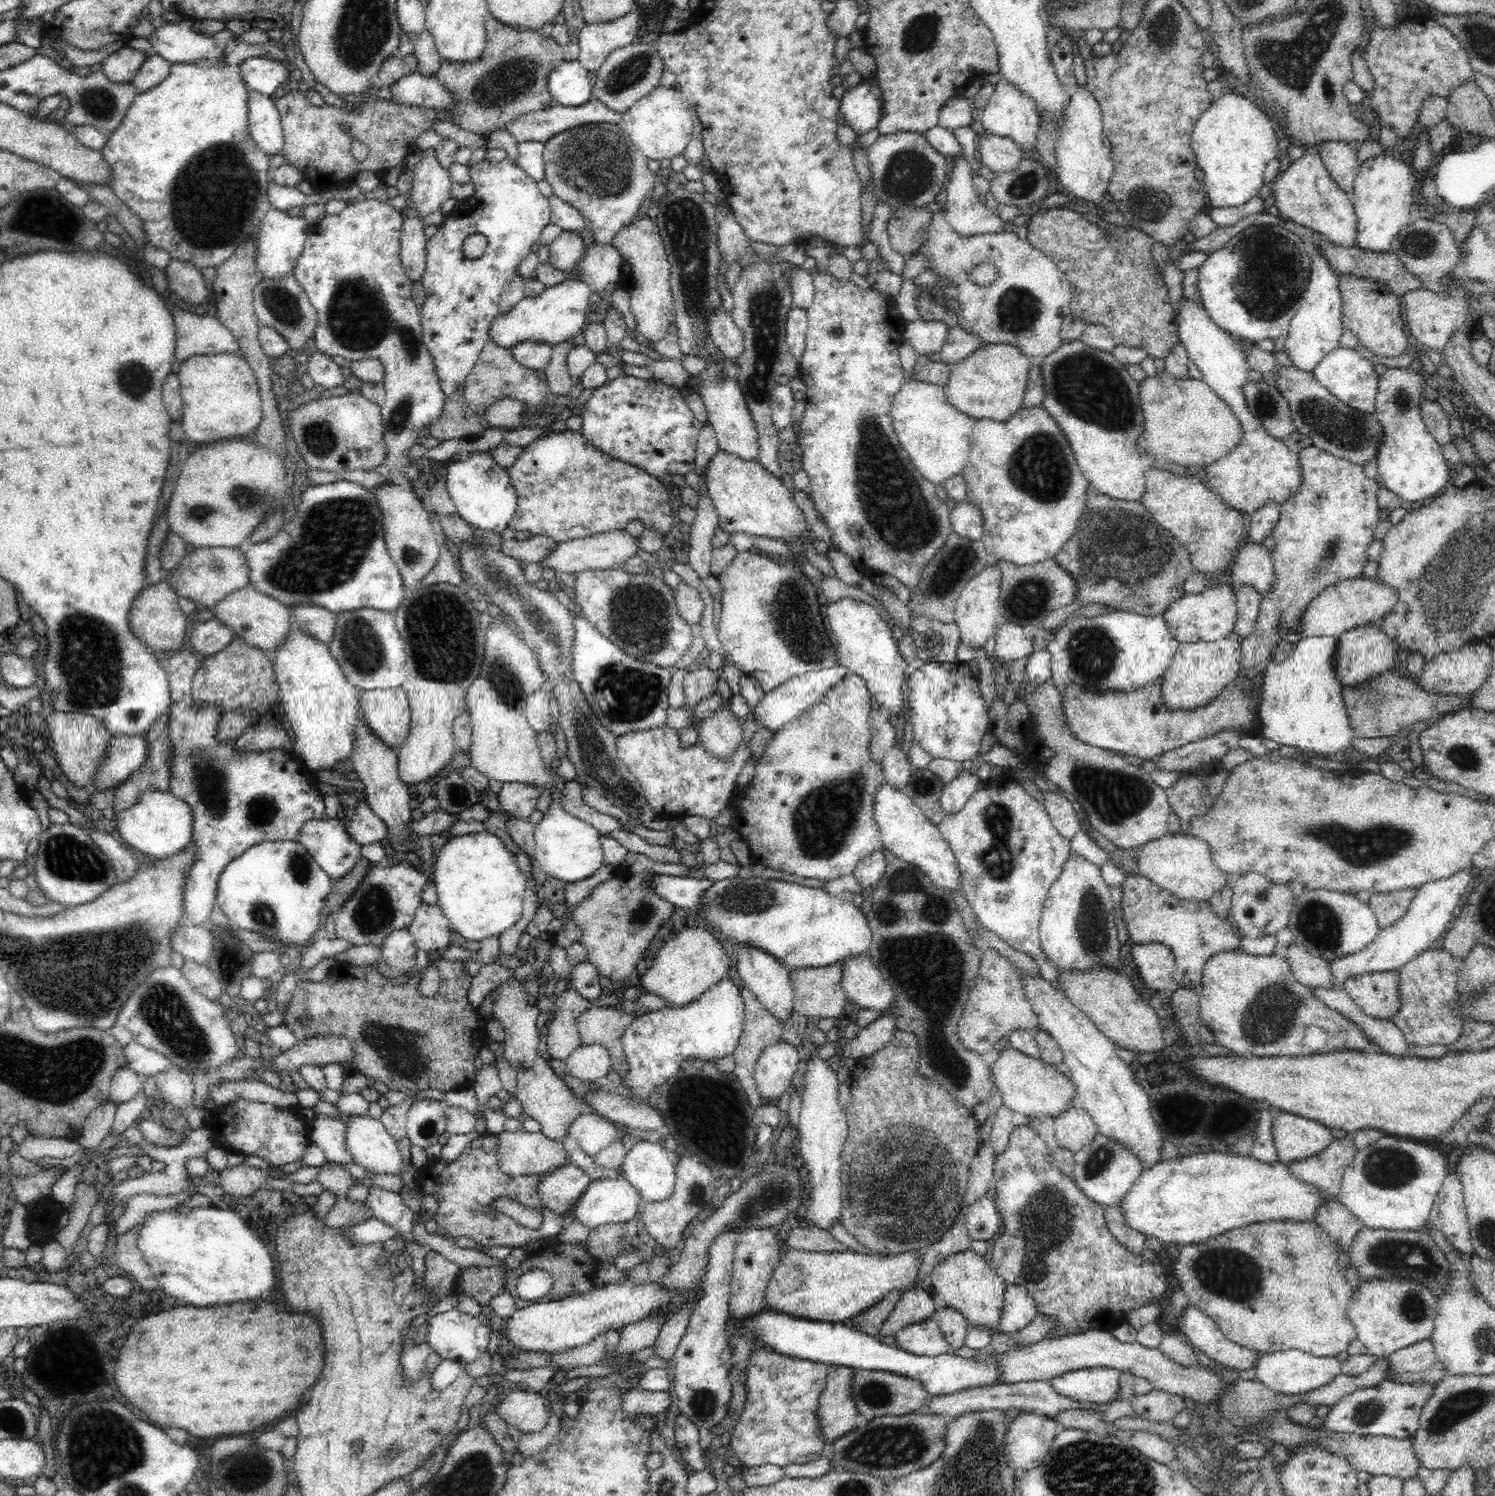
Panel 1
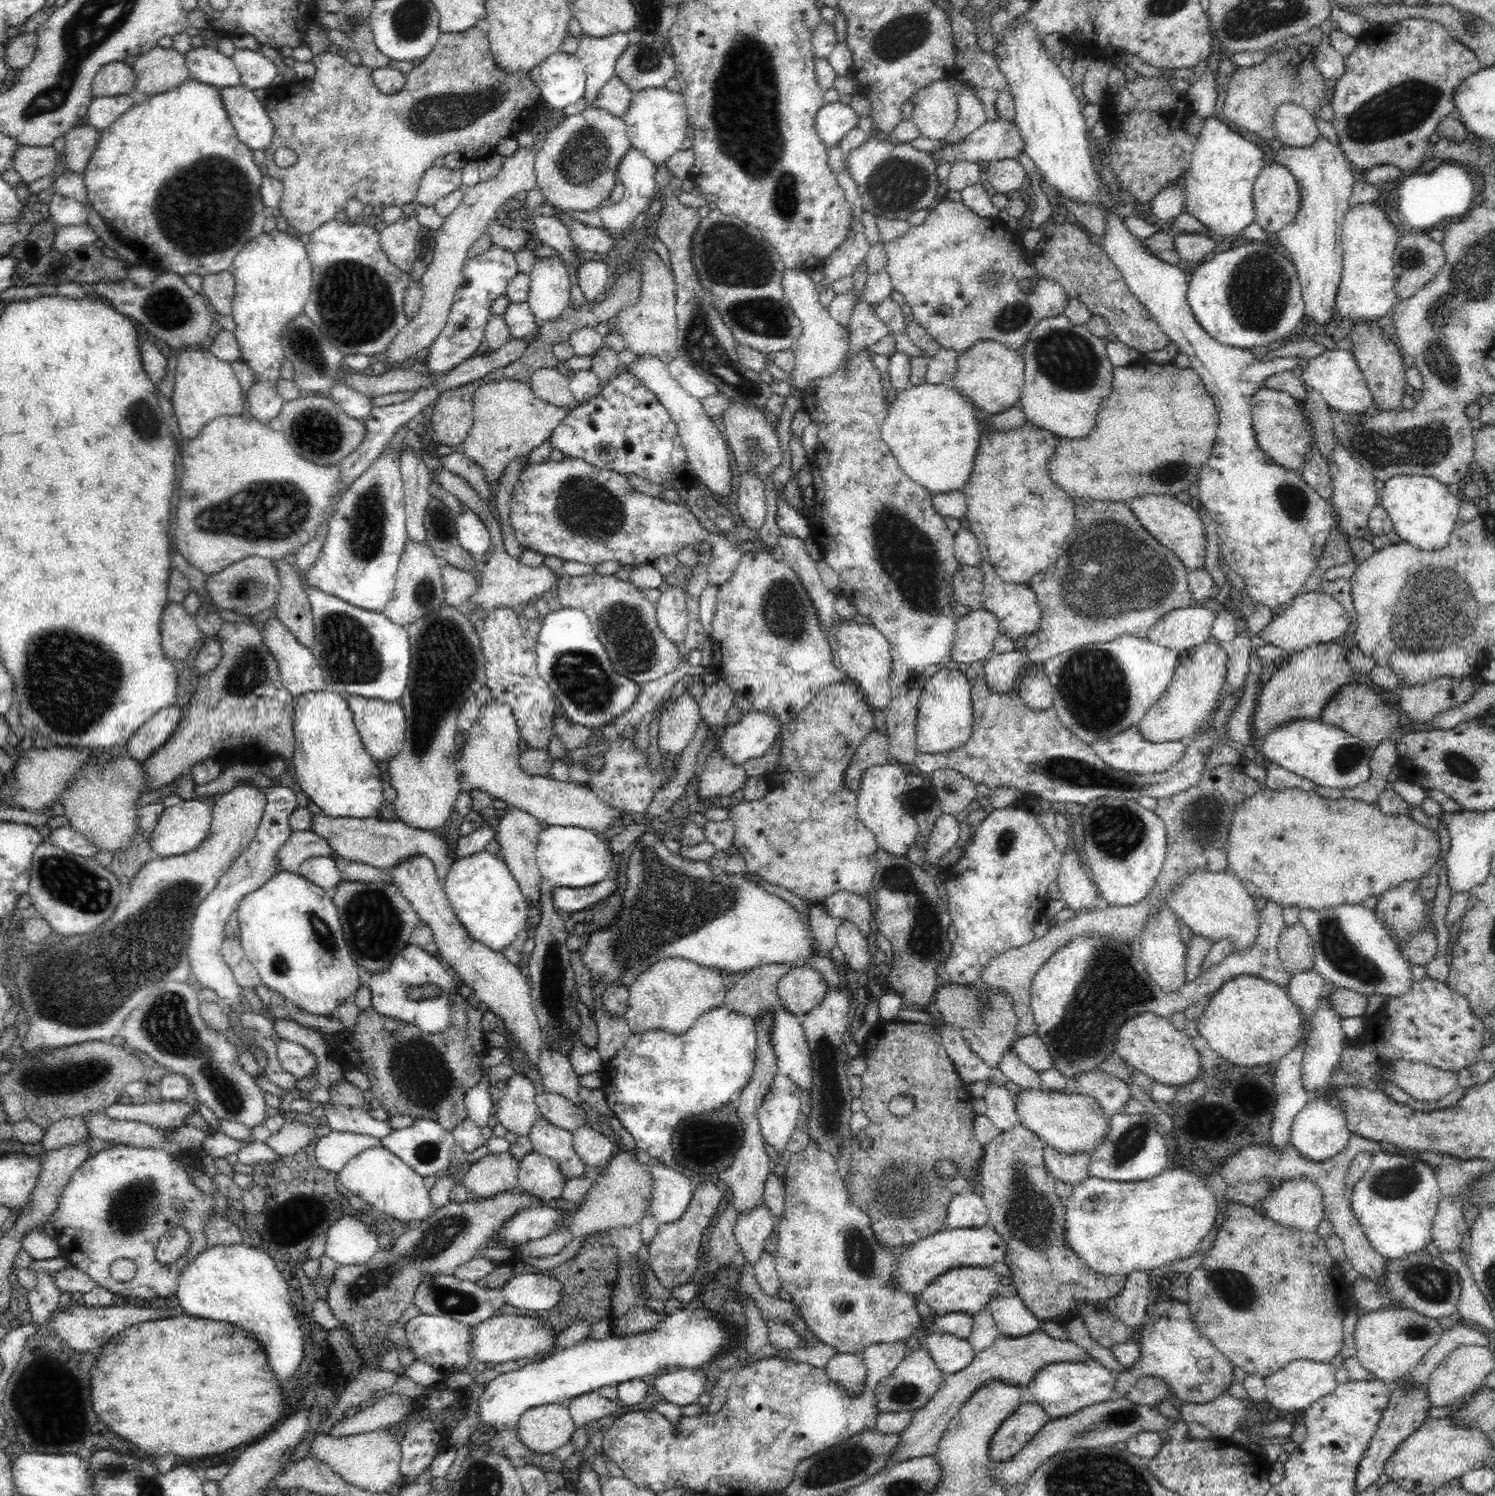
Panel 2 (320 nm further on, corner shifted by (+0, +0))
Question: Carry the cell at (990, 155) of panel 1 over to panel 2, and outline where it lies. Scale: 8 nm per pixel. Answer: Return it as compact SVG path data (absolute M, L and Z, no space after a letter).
M1016 159L993 161L984 168L988 174L986 183L998 194L1018 191L1028 181L1027 173Z

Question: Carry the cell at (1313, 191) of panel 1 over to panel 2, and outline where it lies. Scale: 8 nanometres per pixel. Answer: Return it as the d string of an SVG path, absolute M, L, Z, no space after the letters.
M1277 162L1264 166L1255 178L1252 194L1254 222L1273 237L1298 213L1300 192L1294 180L1292 174Z

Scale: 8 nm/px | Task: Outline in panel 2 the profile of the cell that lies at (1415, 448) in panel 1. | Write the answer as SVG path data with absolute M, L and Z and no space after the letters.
M1395 476L1389 478L1382 491L1379 492L1379 504L1386 509L1392 526L1400 541L1414 546L1414 549L1420 551L1434 552L1442 550L1448 542L1454 527L1459 520L1459 506L1463 499L1454 497L1448 486L1436 481L1432 477L1426 476Z

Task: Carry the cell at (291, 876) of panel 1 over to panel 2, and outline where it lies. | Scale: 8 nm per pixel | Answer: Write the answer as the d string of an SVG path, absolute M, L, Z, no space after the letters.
M280 871L274 874L268 882L261 888L245 896L239 904L239 907L235 913L236 921L239 925L239 940L241 946L244 949L245 957L252 963L252 966L256 969L258 977L260 977L261 984L264 984L268 990L274 990L274 993L278 993L283 996L286 1006L291 1009L299 1009L308 1014L314 1014L314 1016L332 1016L337 1014L337 1008L348 1000L348 998L354 998L356 991L362 986L360 978L358 976L358 964L354 960L351 953L351 948L348 942L345 940L343 934L343 928L341 925L340 915L335 903L328 898L326 891L318 886L315 886L312 881L306 881L302 878L302 875L298 873L290 873L290 871Z

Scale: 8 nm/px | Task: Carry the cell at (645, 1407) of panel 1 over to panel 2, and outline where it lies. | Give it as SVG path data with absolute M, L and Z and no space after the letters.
M597 1391L577 1396L567 1405L577 1429L612 1414L621 1406L619 1401L610 1401Z

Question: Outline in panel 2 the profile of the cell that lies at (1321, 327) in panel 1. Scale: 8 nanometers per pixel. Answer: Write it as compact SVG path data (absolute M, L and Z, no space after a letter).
M1320 134L1314 145L1300 148L1282 145L1275 155L1275 162L1282 164L1295 179L1300 203L1294 220L1274 234L1274 238L1286 248L1297 273L1306 318L1324 324L1330 322L1334 314L1334 298L1343 268L1342 225L1350 209L1356 171L1347 162L1340 146Z

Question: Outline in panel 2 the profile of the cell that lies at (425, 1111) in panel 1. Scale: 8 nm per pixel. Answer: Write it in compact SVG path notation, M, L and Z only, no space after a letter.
M420 1118L410 1128L393 1131L388 1138L382 1139L383 1148L394 1154L411 1170L422 1178L436 1175L453 1167L450 1153L455 1146L451 1132L444 1130L438 1122Z

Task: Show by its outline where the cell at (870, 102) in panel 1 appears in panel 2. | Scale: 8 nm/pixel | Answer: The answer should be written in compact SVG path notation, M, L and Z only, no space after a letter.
M839 101L820 106L814 116L815 130L819 140L827 146L827 149L838 146L842 138L859 124L860 120L854 111L854 107Z

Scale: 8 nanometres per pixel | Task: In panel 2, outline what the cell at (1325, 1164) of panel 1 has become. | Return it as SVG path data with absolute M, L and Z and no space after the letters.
M1298 1177L1276 1187L1261 1206L1275 1224L1293 1232L1315 1232L1325 1218L1320 1187Z

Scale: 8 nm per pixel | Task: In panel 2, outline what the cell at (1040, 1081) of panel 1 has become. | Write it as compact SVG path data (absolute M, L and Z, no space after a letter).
M1040 1089L1023 1090L1020 1096L1016 1098L1015 1104L1018 1117L1020 1117L1020 1124L1040 1140L1043 1140L1045 1145L1067 1156L1076 1156L1076 1154L1092 1156L1094 1152L1099 1150L1103 1138L1108 1136L1108 1132L1110 1132L1110 1117L1106 1116L1098 1102L1088 1095L1068 1096L1068 1094L1053 1091L1042 1093Z

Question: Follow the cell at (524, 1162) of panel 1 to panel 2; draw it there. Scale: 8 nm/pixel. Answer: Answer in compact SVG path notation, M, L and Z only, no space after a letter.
M509 1152L500 1156L488 1154L466 1166L466 1173L460 1183L468 1194L486 1199L515 1188L518 1172L519 1162Z

